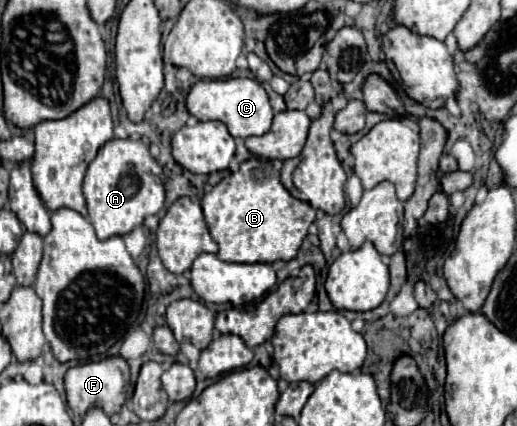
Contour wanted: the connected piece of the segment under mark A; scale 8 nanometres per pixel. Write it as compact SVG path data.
M113 138L89 164L83 180L83 194L89 208L89 220L97 230L97 238L107 240L111 236L125 236L133 228L141 226L147 216L157 214L163 208L163 172L143 140L133 142L129 138Z

